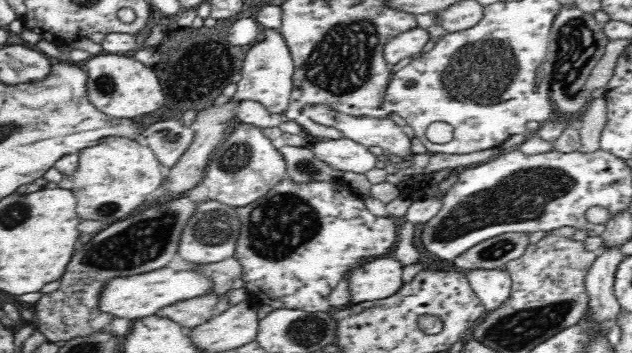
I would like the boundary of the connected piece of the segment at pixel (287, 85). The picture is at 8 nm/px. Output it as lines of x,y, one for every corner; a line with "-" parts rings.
261,28
261,32
261,42
251,44
245,49
242,78
234,96
227,98
227,102
251,100
263,104
273,114
285,113
293,91
295,62
289,46
277,28

